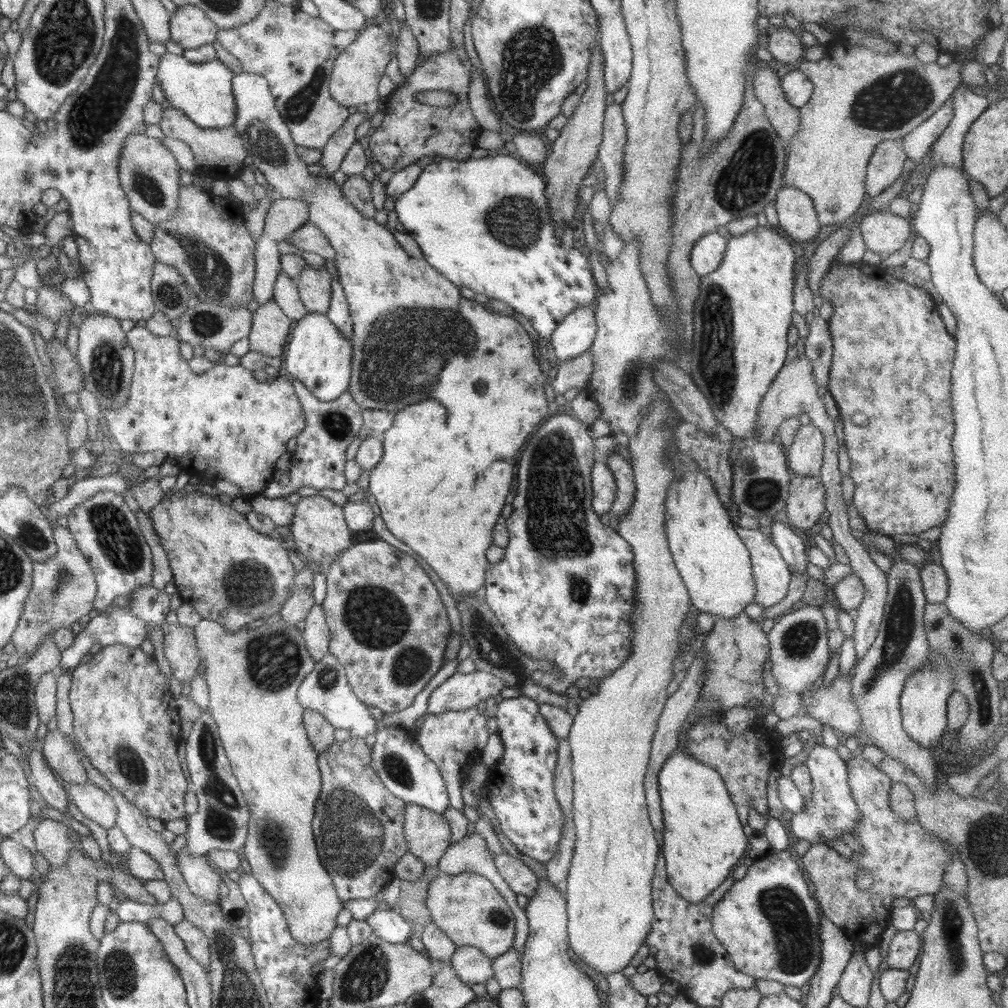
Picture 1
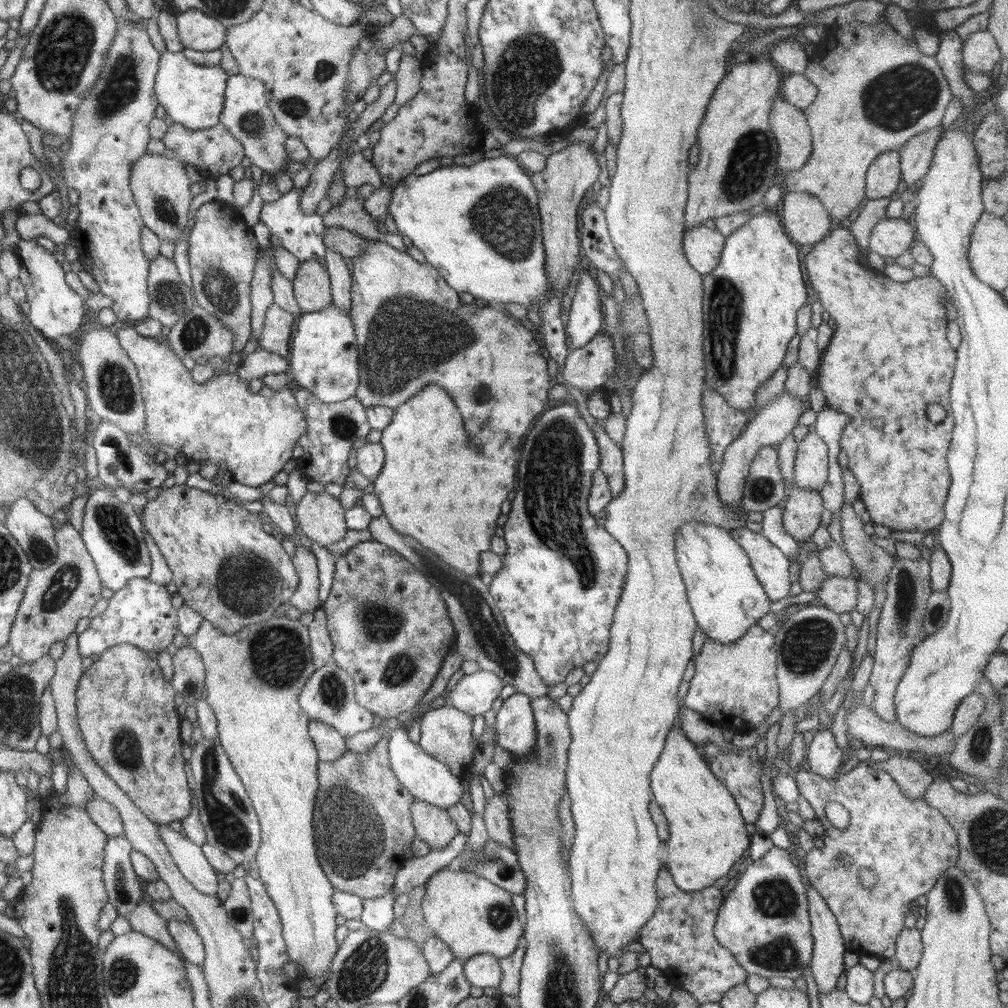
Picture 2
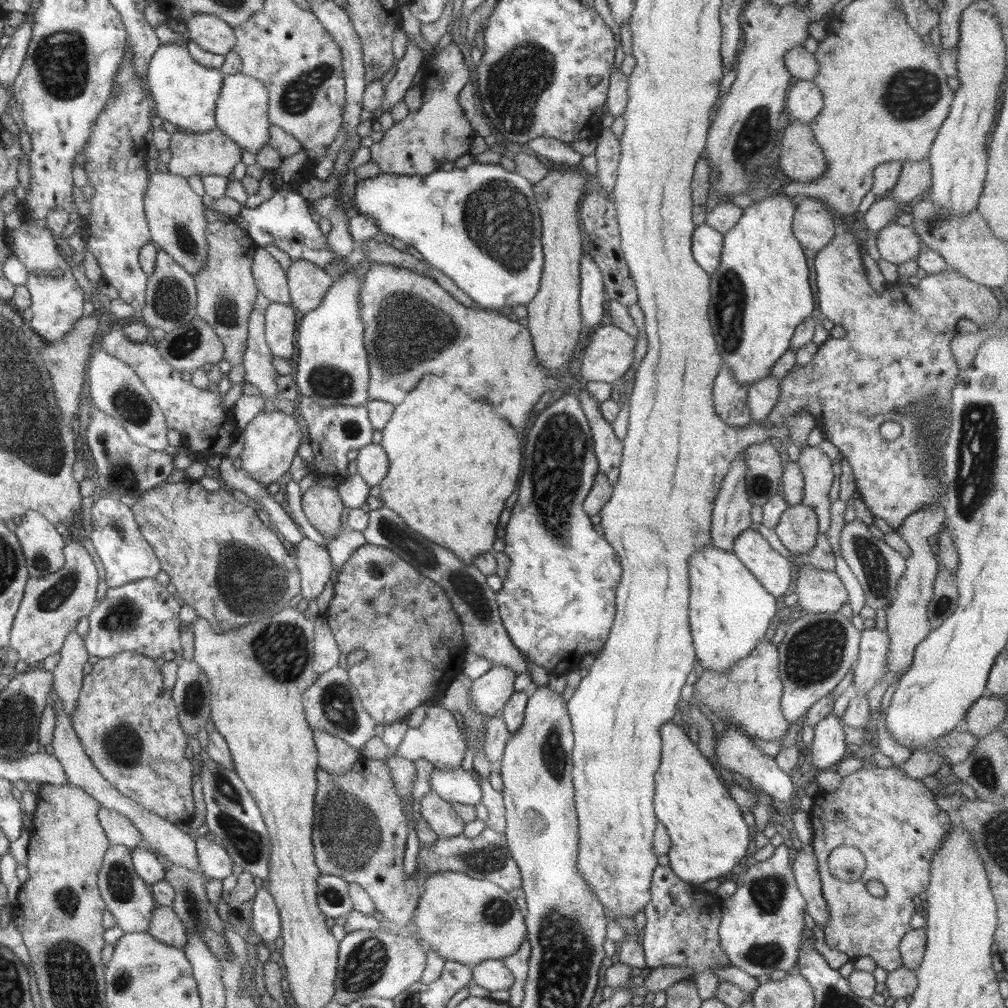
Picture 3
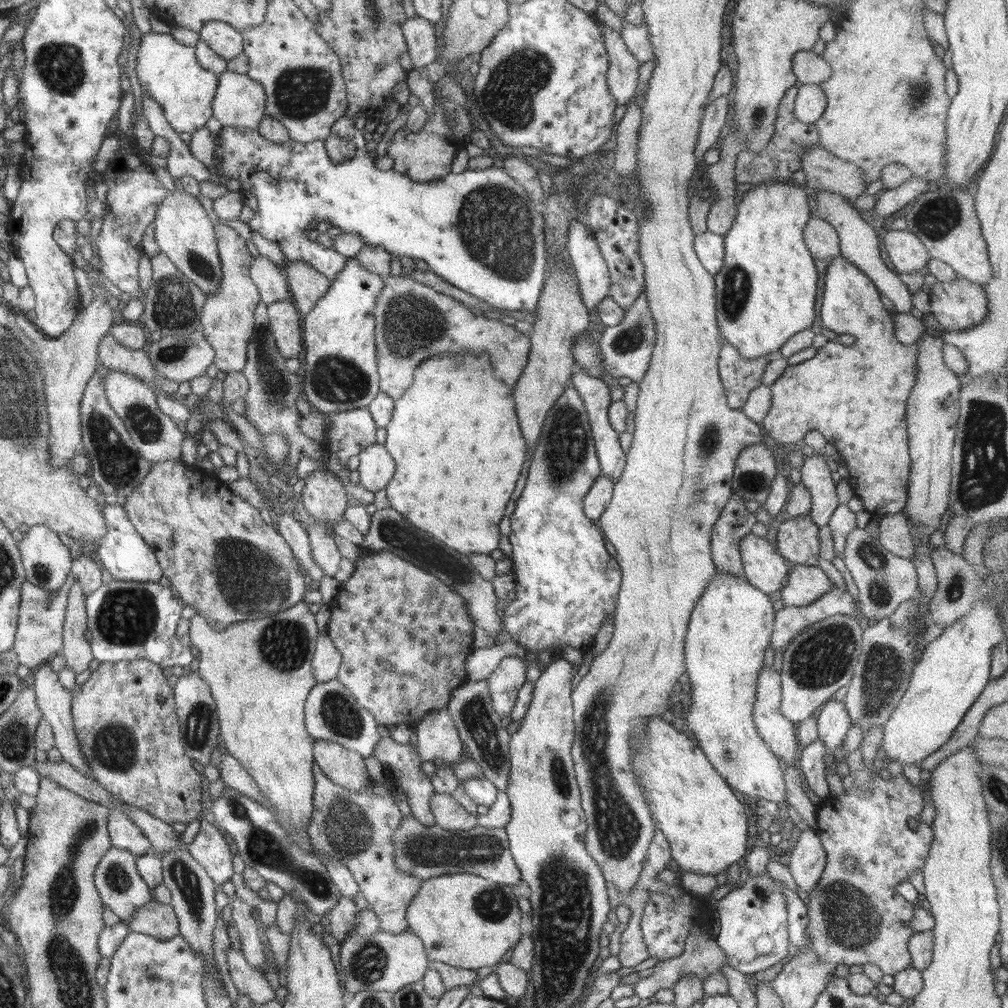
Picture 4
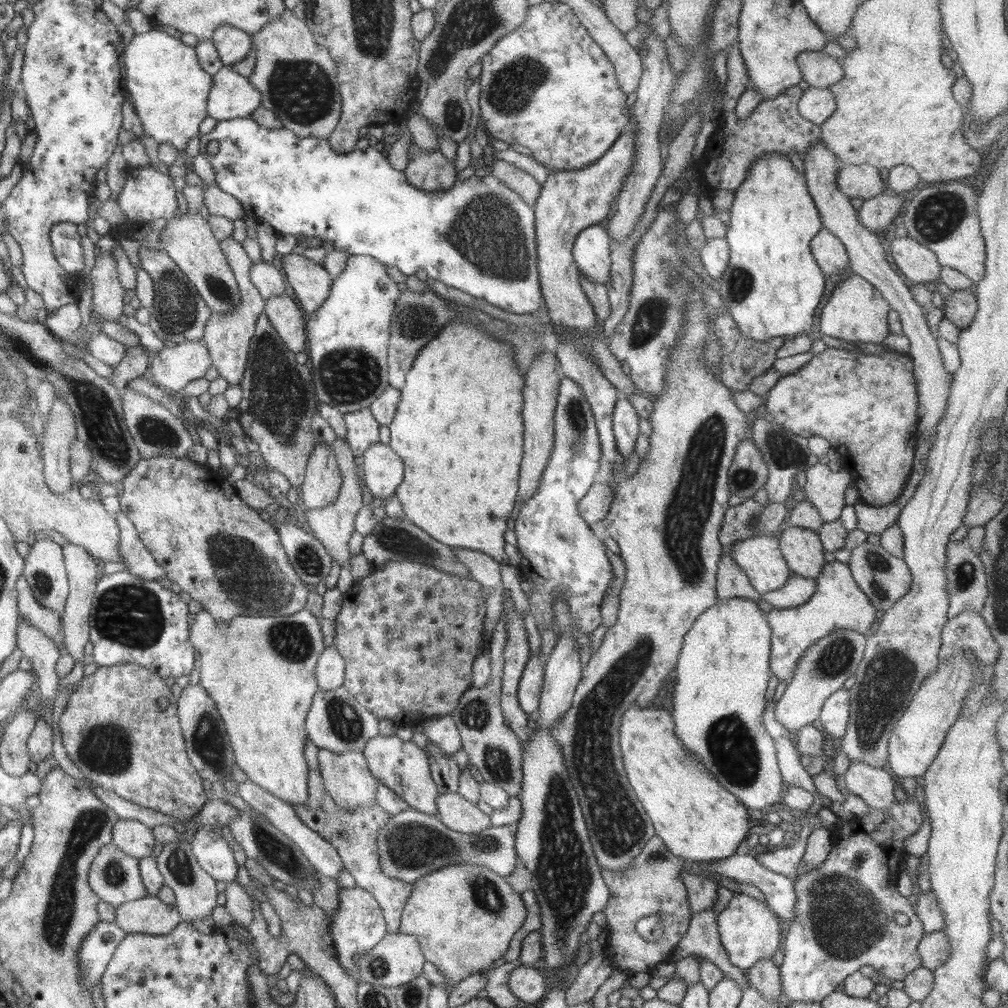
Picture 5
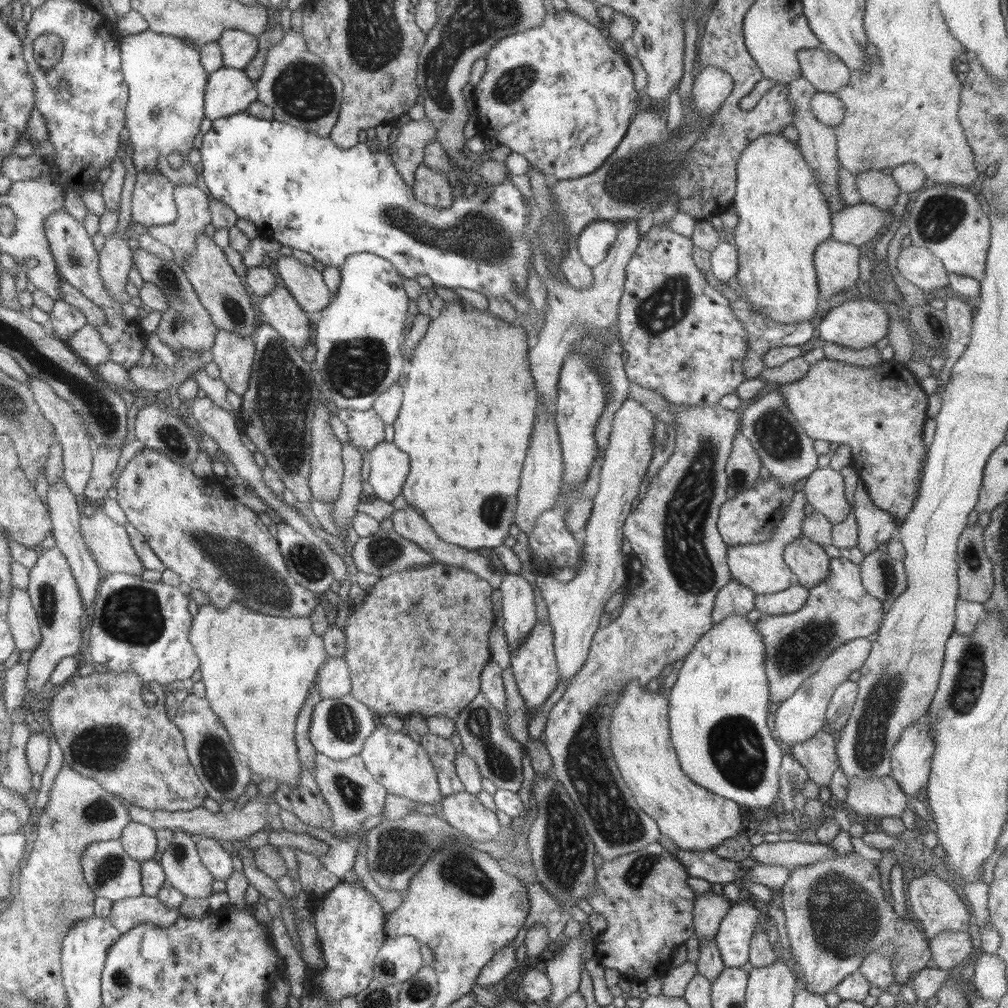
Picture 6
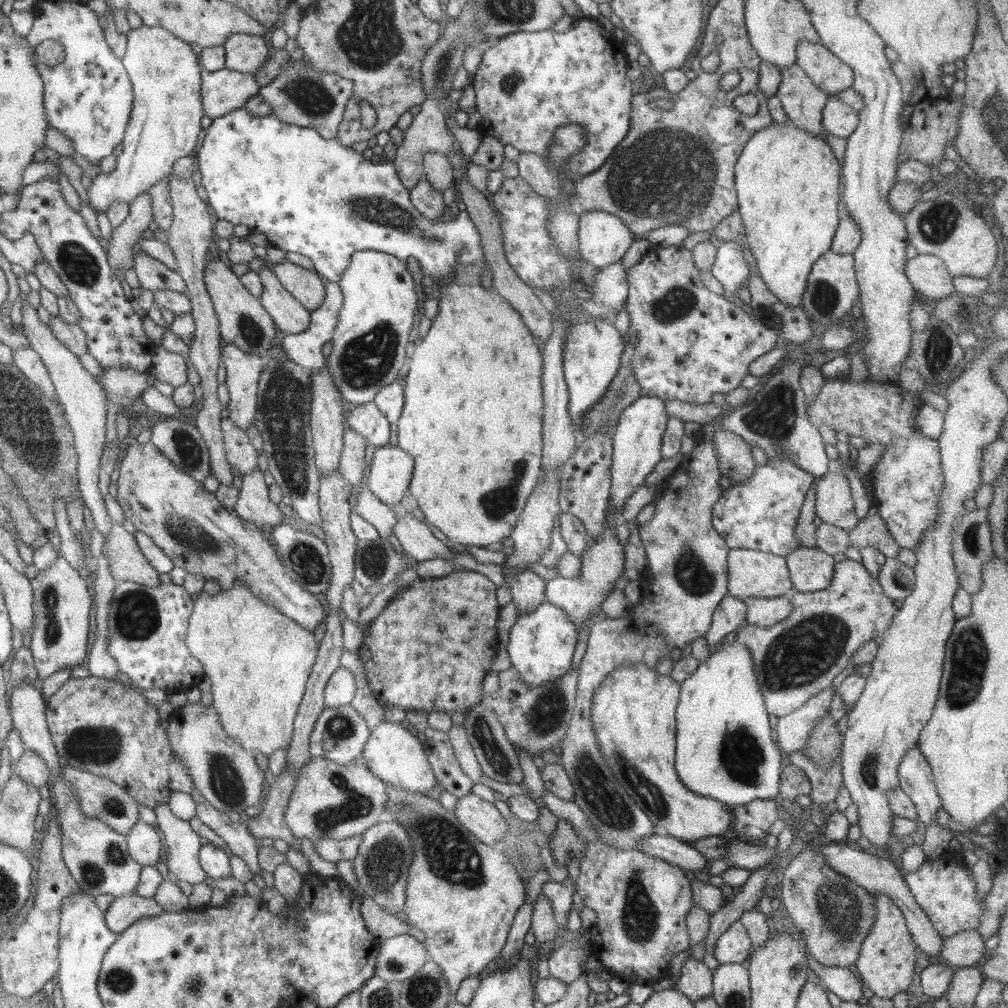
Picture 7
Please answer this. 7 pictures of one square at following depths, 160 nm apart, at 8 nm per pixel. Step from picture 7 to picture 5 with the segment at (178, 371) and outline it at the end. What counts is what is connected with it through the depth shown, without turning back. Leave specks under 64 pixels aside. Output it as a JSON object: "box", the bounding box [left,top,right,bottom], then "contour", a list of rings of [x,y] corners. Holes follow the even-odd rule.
{"box":[138,246,212,345],"contour":[[[144,246],[138,250],[143,268],[153,280],[155,297],[152,304],[151,323],[148,324],[158,338],[169,345],[180,344],[186,340],[202,340],[206,323],[210,321],[212,311],[198,294],[187,276],[179,266],[170,259],[165,251],[148,249]]]}

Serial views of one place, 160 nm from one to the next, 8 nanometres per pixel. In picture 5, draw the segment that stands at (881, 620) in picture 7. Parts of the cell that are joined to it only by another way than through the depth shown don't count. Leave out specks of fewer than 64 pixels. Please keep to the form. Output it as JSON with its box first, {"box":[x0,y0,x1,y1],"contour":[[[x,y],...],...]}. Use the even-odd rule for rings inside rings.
{"box":[766,562,876,685],"contour":[[[826,562],[819,574],[814,594],[799,607],[772,609],[766,614],[772,631],[769,668],[780,683],[786,685],[792,681],[796,671],[796,661],[800,661],[804,653],[817,640],[828,636],[831,632],[847,628],[866,634],[876,620],[876,609],[862,589],[856,584],[851,570],[846,563]]]}

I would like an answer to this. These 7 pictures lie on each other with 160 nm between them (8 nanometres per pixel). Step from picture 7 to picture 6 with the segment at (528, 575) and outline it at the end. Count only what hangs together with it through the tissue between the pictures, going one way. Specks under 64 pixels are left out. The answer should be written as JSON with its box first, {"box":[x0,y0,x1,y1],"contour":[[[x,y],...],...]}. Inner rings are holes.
{"box":[499,573,537,653],"contour":[[[507,573],[499,586],[503,598],[503,626],[510,653],[518,648],[529,630],[537,623],[533,586],[519,573]]]}

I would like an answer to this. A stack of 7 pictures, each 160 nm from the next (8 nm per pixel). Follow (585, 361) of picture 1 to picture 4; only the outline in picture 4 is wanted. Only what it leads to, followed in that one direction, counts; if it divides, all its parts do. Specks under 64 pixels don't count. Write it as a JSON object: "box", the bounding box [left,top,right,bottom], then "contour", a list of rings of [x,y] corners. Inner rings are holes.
{"box":[597,290,656,383],"contour":[[[644,290],[635,301],[627,309],[624,320],[619,325],[605,327],[604,332],[598,335],[597,347],[603,360],[603,367],[610,378],[626,376],[640,383],[651,361],[651,353],[656,342],[656,323],[652,320],[652,312],[648,308],[647,294]]]}

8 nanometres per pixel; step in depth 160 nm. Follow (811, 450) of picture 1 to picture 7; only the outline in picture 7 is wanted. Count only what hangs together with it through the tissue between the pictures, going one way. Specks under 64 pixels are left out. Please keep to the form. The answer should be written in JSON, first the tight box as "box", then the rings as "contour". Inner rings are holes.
{"box":[815,471,859,530],"contour":[[[828,471],[816,481],[815,511],[818,518],[842,530],[852,530],[859,521],[846,476],[842,472]]]}

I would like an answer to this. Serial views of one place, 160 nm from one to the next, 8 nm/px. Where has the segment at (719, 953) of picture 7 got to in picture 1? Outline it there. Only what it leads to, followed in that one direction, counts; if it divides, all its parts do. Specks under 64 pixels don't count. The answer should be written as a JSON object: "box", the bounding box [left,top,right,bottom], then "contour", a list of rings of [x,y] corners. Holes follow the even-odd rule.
{"box":[711,851,821,988],"contour":[[[777,851],[763,860],[748,863],[746,875],[736,881],[714,907],[711,930],[714,937],[731,956],[734,966],[755,979],[776,981],[783,985],[802,988],[817,971],[821,961],[820,941],[821,910],[815,897],[810,894],[796,860],[788,851]]]}

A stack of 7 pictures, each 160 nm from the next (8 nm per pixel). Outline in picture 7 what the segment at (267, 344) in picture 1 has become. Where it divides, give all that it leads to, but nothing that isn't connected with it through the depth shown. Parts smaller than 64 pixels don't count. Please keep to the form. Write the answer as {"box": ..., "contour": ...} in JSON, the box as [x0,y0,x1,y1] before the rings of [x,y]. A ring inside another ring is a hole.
{"box":[259,263,311,334],"contour":[[[267,263],[259,272],[263,286],[260,304],[275,327],[287,334],[299,333],[308,328],[311,320],[311,312],[302,307],[278,280]]]}

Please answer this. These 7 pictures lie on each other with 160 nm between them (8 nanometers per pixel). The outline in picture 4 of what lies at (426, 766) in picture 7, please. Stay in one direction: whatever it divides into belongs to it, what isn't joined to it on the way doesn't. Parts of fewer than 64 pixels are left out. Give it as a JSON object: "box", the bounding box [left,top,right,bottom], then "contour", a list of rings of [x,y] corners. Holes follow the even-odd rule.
{"box":[373,737,436,826],"contour":[[[382,737],[374,747],[373,755],[382,763],[392,776],[392,783],[400,787],[408,795],[408,804],[411,808],[411,814],[420,824],[426,826],[436,825],[435,816],[430,808],[430,799],[435,794],[434,788],[428,777],[421,771],[422,759],[416,752],[412,744],[401,744],[394,741],[391,737]]]}

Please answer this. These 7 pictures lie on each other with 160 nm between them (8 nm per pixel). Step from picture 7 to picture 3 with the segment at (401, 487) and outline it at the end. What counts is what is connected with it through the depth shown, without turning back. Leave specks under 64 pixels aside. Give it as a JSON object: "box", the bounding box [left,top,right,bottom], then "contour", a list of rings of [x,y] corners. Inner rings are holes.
{"box":[357,443,390,486],"contour":[[[380,443],[360,448],[357,456],[357,473],[369,484],[379,486],[390,467],[386,452]]]}

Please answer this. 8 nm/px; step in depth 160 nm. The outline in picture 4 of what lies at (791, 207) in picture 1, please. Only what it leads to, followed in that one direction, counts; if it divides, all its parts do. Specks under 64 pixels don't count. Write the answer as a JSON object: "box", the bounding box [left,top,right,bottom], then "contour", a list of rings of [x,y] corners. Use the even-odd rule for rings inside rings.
{"box":[802,214,841,261],"contour":[[[810,214],[810,221],[802,231],[802,240],[813,258],[830,261],[841,255],[839,237],[834,227],[826,220]]]}

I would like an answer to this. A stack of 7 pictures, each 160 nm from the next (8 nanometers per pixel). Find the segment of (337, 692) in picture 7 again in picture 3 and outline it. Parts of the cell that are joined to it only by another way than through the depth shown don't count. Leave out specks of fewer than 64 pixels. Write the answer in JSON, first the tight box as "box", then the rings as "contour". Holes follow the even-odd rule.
{"box":[313,615,340,676],"contour":[[[319,615],[313,622],[314,647],[313,670],[317,676],[338,666],[340,652],[329,624],[326,624],[324,615]]]}

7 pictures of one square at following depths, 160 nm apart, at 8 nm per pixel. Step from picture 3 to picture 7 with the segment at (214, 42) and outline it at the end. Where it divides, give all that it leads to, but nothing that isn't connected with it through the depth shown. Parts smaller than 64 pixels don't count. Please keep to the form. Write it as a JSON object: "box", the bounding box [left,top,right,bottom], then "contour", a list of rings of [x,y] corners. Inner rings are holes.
{"box":[223,32,271,75],"contour":[[[242,32],[231,34],[223,47],[226,68],[253,75],[262,68],[271,52],[263,37]]]}

